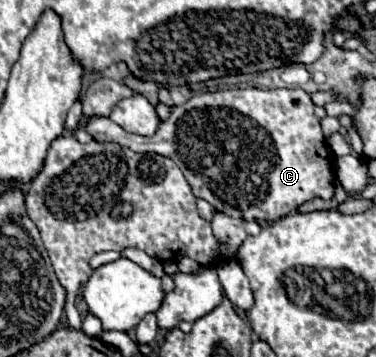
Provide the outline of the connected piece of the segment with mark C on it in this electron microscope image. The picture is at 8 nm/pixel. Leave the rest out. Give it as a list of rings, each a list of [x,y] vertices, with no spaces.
[[[236,88],[222,92],[206,92],[192,96],[186,104],[174,106],[170,116],[160,122],[154,136],[138,136],[124,132],[110,118],[90,118],[86,130],[98,142],[116,142],[130,148],[132,152],[154,152],[168,156],[178,164],[194,196],[204,198],[224,214],[240,216],[244,220],[256,220],[272,224],[282,216],[296,212],[296,208],[308,200],[334,198],[334,156],[326,144],[320,120],[314,114],[314,102],[302,88],[282,90],[258,90],[258,88]]]

